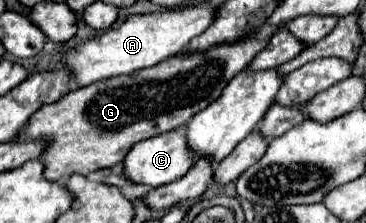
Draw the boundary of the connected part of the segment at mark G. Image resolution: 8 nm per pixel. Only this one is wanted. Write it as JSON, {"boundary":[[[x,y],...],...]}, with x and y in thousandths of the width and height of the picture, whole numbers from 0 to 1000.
{"boundary":[[[724,99],[702,152],[675,179],[604,197],[555,242],[484,242],[413,305],[363,323],[358,341],[292,350],[189,404],[167,448],[90,511],[63,628],[107,628],[117,610],[134,628],[112,726],[123,726],[123,798],[145,816],[183,807],[194,780],[238,789],[276,753],[309,753],[347,700],[363,646],[495,574],[522,520],[566,484],[566,466],[604,430],[615,377],[669,314],[702,233],[724,215],[740,152],[757,135],[757,117]]]}

